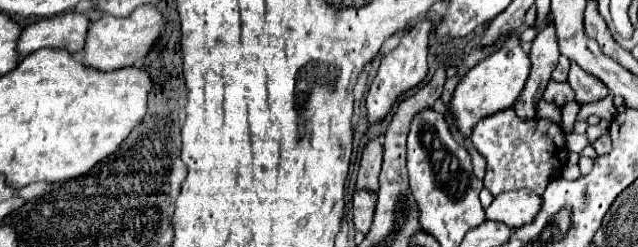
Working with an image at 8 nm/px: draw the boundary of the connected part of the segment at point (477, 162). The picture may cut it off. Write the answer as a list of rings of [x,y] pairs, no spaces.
[[[471,142],[467,144],[467,150],[469,150],[469,154],[471,154],[471,160],[473,160],[473,172],[475,172],[475,176],[479,176],[479,178],[483,178],[485,176],[485,168],[487,168],[487,162],[485,162],[485,158],[471,146]]]

